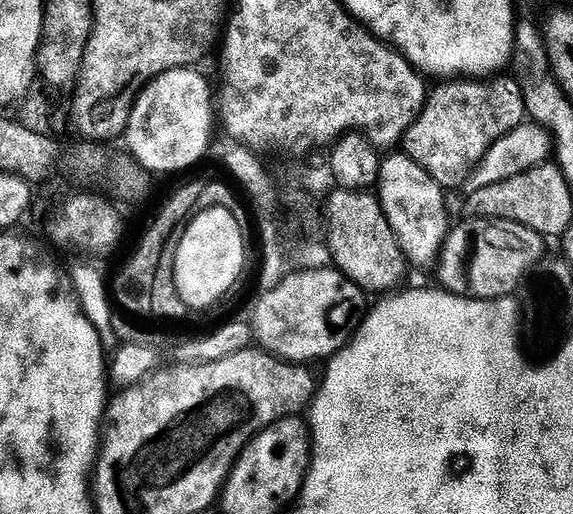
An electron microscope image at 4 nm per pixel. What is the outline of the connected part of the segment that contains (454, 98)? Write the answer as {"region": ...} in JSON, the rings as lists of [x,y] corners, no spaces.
{"region":[[[477,80],[444,83],[441,89],[431,90],[424,102],[424,110],[405,133],[402,149],[410,160],[427,171],[445,191],[456,189],[476,169],[476,164],[492,149],[495,141],[503,142],[517,132],[512,126],[512,88],[515,80],[500,81],[497,85],[480,85]]]}

